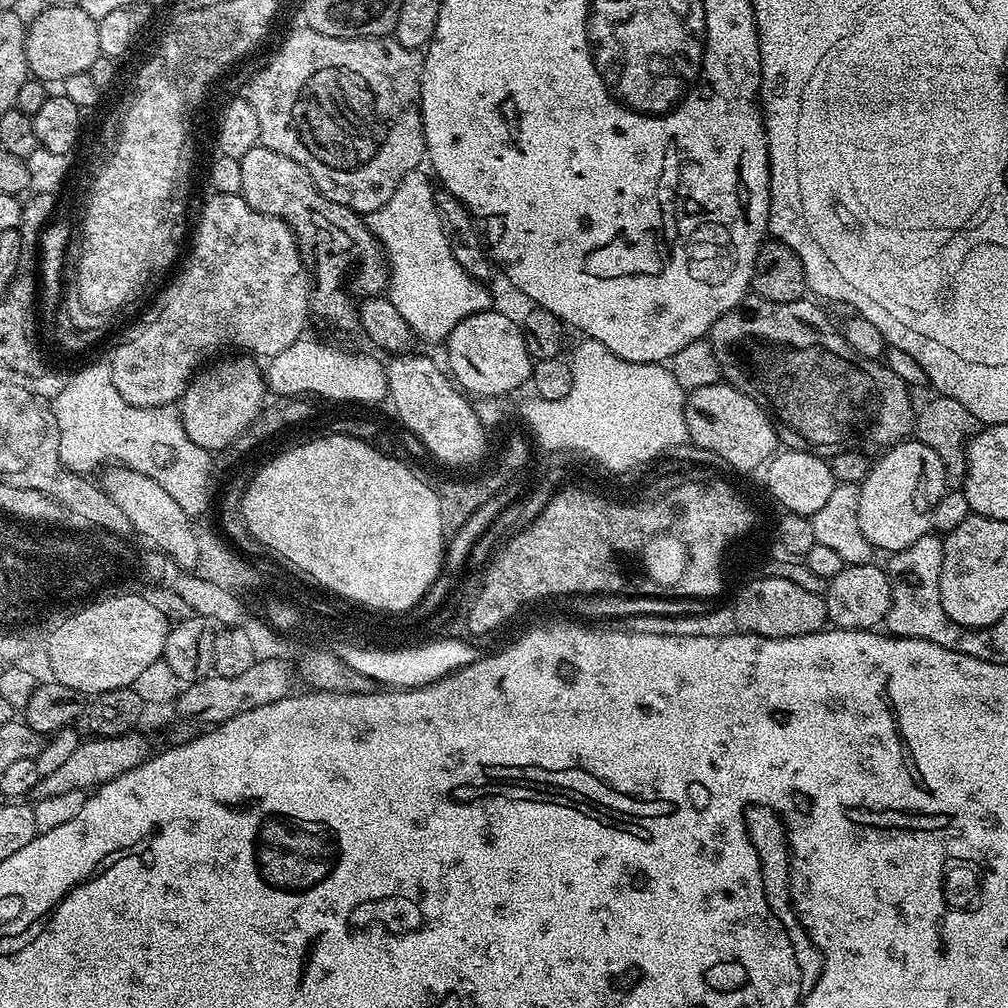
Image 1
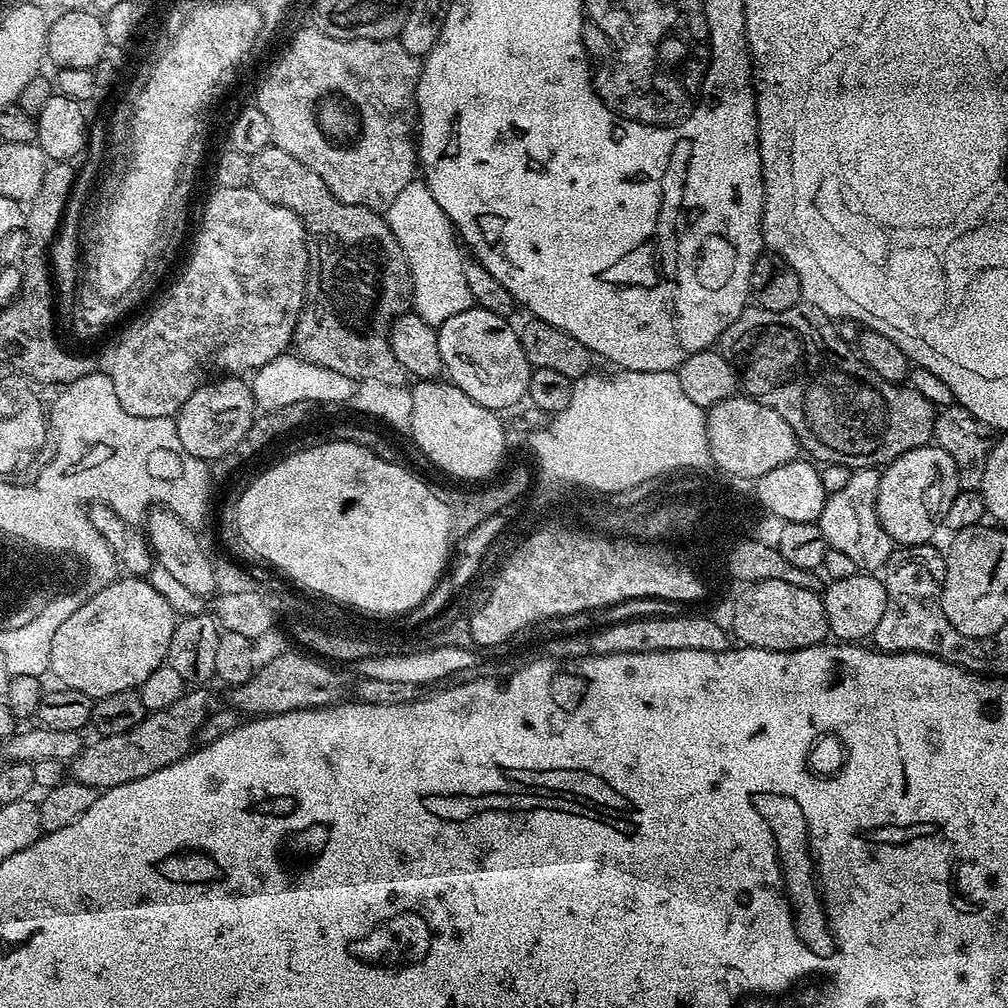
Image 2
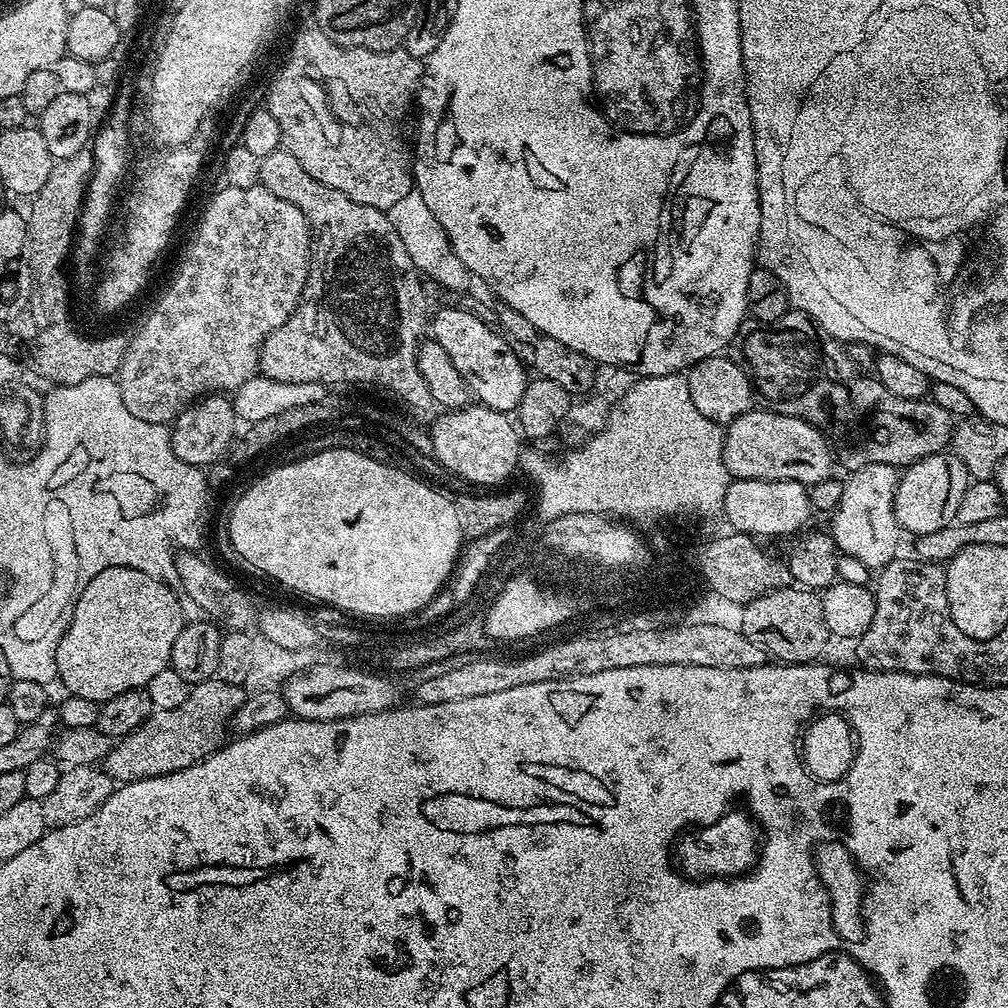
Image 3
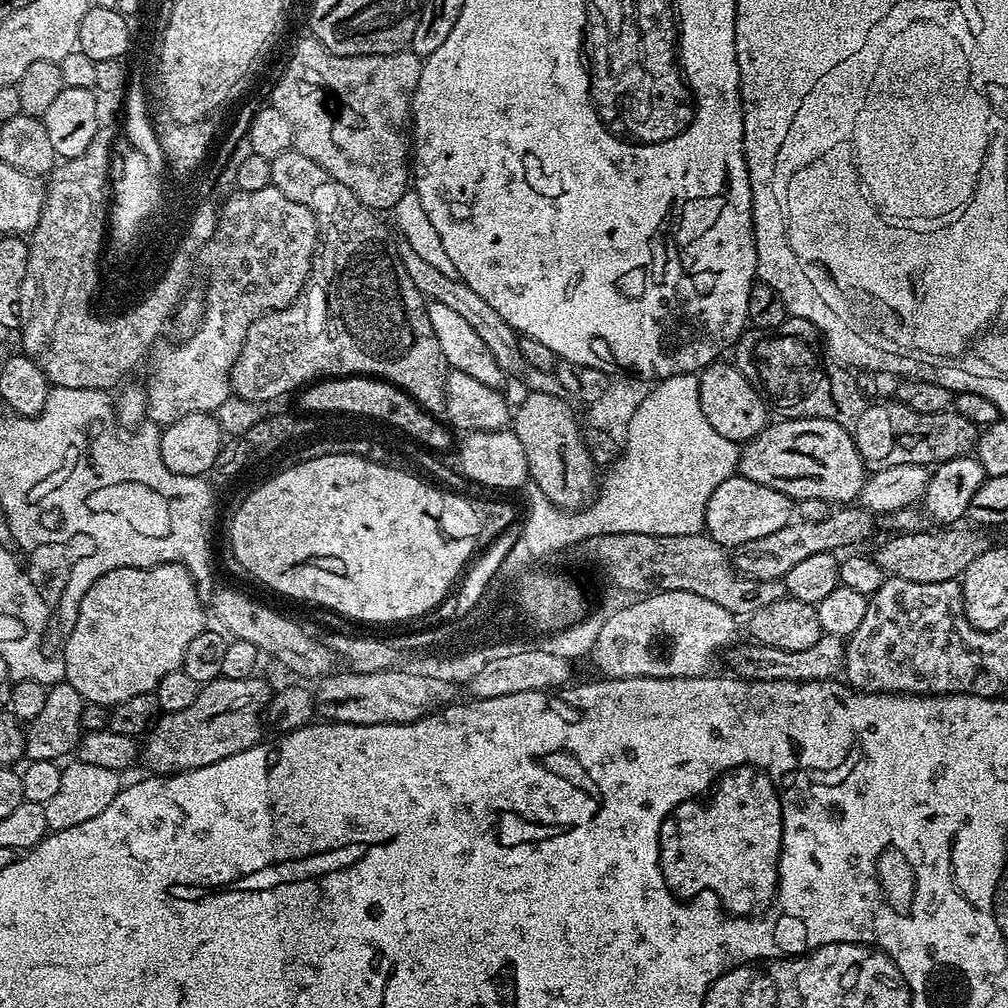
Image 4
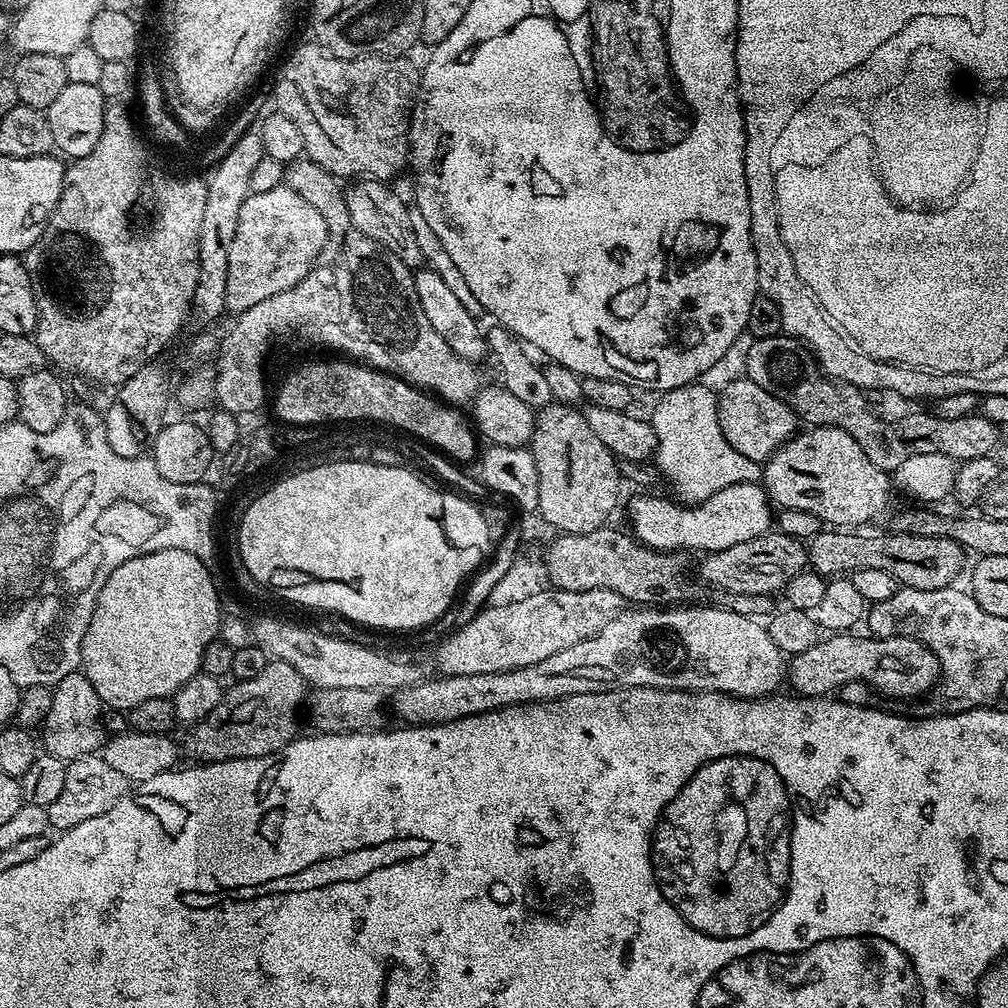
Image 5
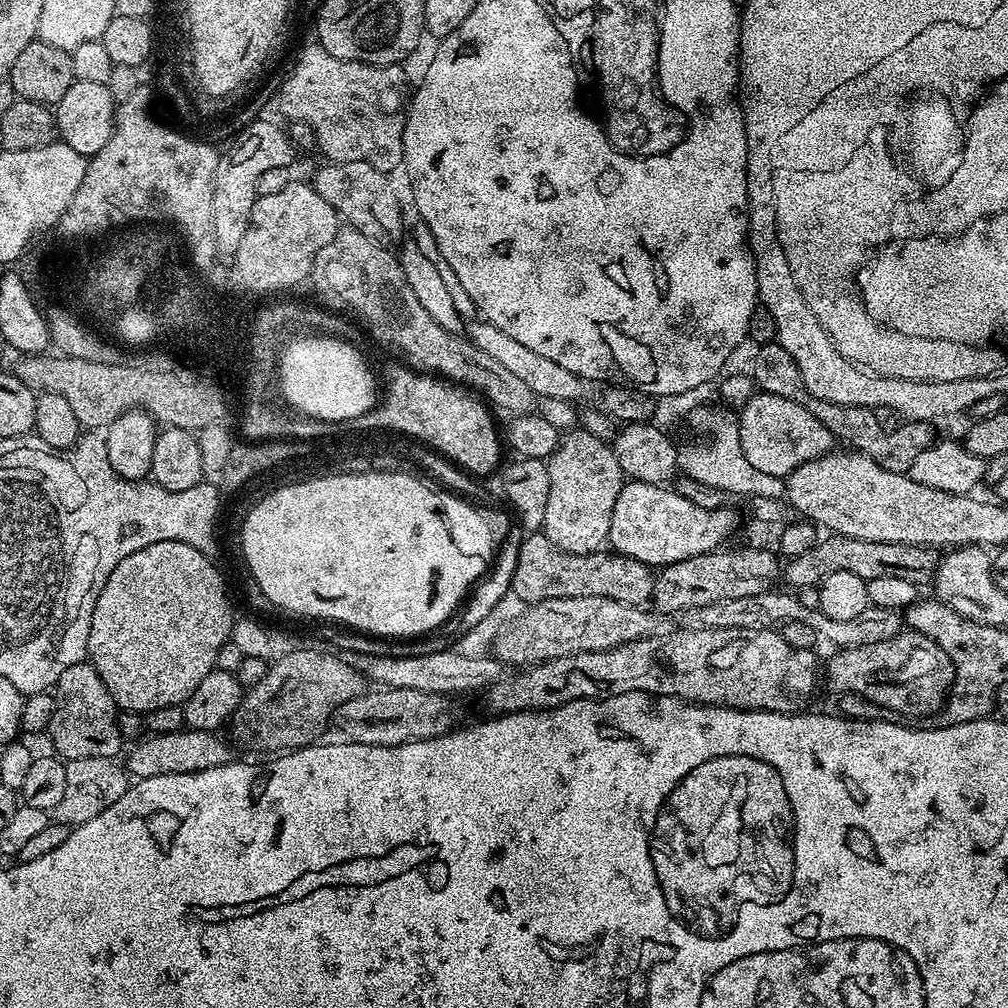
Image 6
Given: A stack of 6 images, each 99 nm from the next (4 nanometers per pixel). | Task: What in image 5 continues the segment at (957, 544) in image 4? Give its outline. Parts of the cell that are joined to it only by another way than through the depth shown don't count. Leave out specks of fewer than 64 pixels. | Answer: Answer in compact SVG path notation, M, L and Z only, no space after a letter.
M823 530L807 541L811 571L825 578L840 578L858 570L882 570L896 580L897 585L914 590L938 590L949 587L964 568L966 549L958 541L946 537L918 537L909 533L887 530L881 536L863 536L860 530Z

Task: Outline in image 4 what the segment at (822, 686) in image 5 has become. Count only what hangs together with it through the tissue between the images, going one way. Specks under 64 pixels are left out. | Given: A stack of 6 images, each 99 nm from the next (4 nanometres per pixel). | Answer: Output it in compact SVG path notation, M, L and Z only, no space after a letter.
M821 635L814 646L806 650L778 650L778 646L766 646L755 642L737 643L731 649L731 671L745 680L762 682L810 682L811 680L830 680L841 675L844 667L846 644L839 636Z

